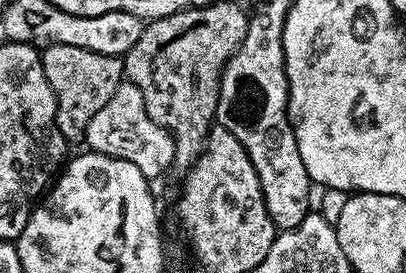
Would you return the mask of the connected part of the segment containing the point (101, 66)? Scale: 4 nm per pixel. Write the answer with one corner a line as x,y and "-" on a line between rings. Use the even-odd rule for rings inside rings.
49,45
40,54
46,79
54,91
56,100
56,122
65,142
83,142
90,119
106,107
110,95
120,86
124,77
124,62
119,57
98,55
98,51
86,51
86,47

